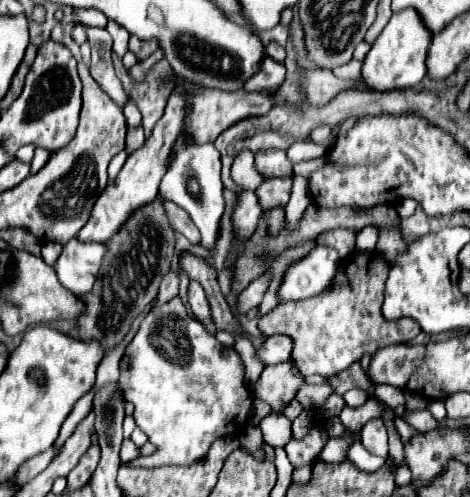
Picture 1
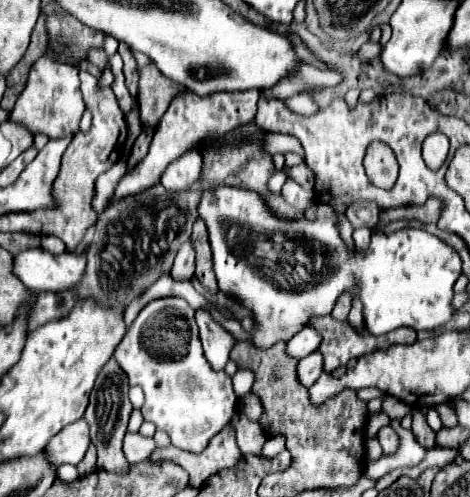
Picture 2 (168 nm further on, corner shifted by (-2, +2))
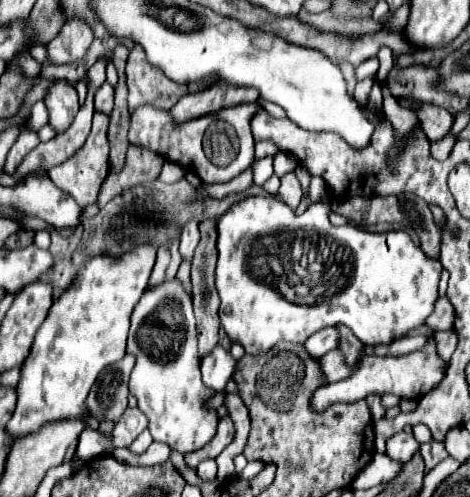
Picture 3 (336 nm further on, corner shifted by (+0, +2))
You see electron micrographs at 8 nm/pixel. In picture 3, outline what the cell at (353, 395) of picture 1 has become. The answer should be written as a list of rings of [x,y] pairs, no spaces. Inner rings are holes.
[[[370,395],[370,397],[366,397],[366,401],[368,401],[368,407],[372,411],[372,419],[378,421],[384,415],[384,407],[380,403],[380,395]]]

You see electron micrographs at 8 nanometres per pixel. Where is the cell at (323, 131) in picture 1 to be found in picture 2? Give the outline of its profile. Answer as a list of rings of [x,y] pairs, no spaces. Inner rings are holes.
[[[292,95],[284,99],[284,105],[292,111],[292,113],[300,113],[300,115],[312,115],[318,113],[318,105],[304,95]]]

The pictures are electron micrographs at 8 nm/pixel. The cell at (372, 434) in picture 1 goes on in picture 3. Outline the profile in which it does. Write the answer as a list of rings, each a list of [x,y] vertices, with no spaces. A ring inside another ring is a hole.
[[[398,433],[394,437],[390,437],[390,441],[386,441],[386,455],[394,461],[406,463],[416,451],[418,451],[418,441],[414,439],[414,435],[408,433]]]

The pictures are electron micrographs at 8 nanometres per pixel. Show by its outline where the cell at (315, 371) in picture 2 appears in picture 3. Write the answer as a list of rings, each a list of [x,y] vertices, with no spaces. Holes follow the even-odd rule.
[[[334,349],[334,351],[330,351],[330,353],[322,355],[322,357],[318,357],[316,361],[318,361],[318,367],[320,367],[320,371],[322,371],[322,375],[326,377],[328,383],[346,379],[346,377],[348,377],[350,373],[354,373],[354,369],[356,369],[356,365],[348,367],[348,365],[344,363],[344,355],[342,355],[338,349]]]

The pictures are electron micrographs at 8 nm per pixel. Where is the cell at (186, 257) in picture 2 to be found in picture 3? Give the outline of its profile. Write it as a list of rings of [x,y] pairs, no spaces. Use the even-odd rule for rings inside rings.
[[[190,221],[184,225],[182,229],[182,237],[180,237],[180,255],[182,259],[190,261],[194,257],[194,249],[200,241],[200,233],[198,233],[198,221]]]

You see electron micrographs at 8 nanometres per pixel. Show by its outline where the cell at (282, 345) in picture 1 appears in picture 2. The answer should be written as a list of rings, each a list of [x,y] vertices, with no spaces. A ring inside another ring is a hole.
[[[308,327],[304,331],[300,331],[296,337],[292,337],[292,341],[288,341],[288,353],[292,353],[292,357],[302,359],[314,351],[318,351],[322,343],[322,337],[316,329]]]

